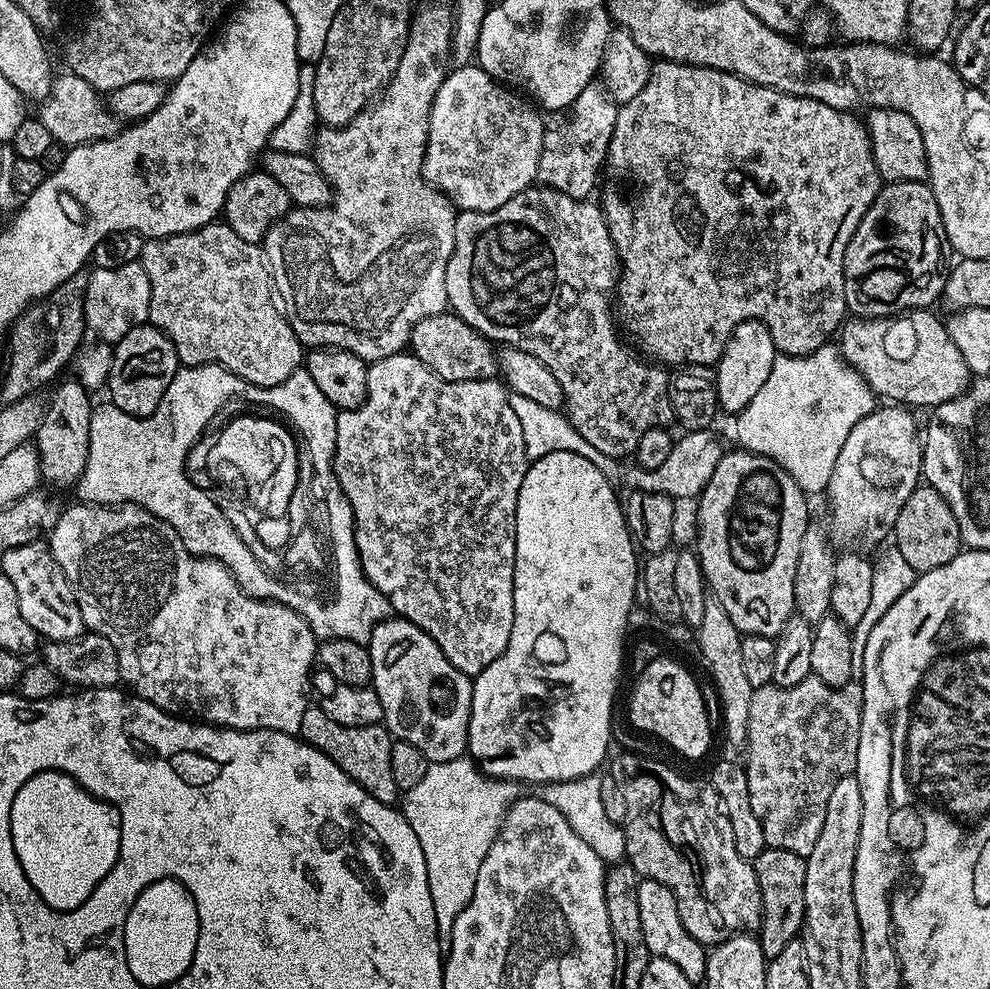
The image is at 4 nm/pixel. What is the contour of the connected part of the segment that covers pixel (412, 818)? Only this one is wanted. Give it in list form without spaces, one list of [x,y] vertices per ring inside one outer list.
[[[467,755],[454,758],[450,762],[429,763],[426,774],[418,786],[403,793],[402,811],[406,822],[418,834],[418,843],[422,845],[422,854],[426,854],[426,874],[430,886],[430,898],[434,902],[434,918],[441,937],[451,937],[452,927],[462,914],[462,910],[470,902],[474,894],[474,886],[478,882],[478,870],[499,834],[504,824],[504,817],[508,815],[508,807],[520,799],[522,788],[514,780],[495,780],[481,772],[476,761]]]

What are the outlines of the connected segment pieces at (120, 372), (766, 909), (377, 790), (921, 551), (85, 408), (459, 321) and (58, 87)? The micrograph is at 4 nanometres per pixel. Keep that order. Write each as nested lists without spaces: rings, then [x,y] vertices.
[[[150,323],[139,324],[130,334],[115,341],[112,349],[112,365],[106,385],[110,402],[118,410],[131,416],[149,416],[158,410],[162,402],[162,394],[166,394],[166,386],[174,378],[181,367],[180,359],[176,356],[170,338],[160,328]]]
[[[767,847],[754,861],[758,886],[762,894],[762,918],[758,939],[765,961],[778,958],[792,940],[801,935],[806,910],[806,866],[805,857],[790,854],[790,850]]]
[[[309,706],[306,714],[302,714],[302,726],[299,737],[322,750],[335,764],[342,766],[362,790],[366,790],[378,802],[395,805],[398,800],[398,789],[394,782],[394,774],[390,771],[390,750],[394,743],[394,737],[383,723],[371,724],[370,726],[342,726],[342,722],[334,722],[330,714],[324,712],[323,707]]]
[[[927,484],[917,485],[899,511],[892,531],[894,546],[918,574],[945,565],[963,549],[960,527],[948,504]]]
[[[75,378],[61,379],[52,389],[52,397],[47,397],[44,417],[40,423],[40,429],[34,437],[34,447],[40,456],[40,478],[45,485],[53,484],[56,488],[71,489],[82,478],[86,470],[86,458],[90,454],[90,418],[94,407],[89,389],[82,387],[80,381]]]
[[[445,310],[434,314],[430,318],[422,318],[418,326],[414,326],[410,341],[410,352],[421,360],[421,362],[434,374],[438,374],[444,380],[491,380],[497,375],[497,349],[493,341],[489,340],[483,332],[476,331],[471,323],[464,321],[465,317],[453,314]]]
[[[71,72],[62,75],[59,73],[53,79],[51,90],[41,104],[39,120],[48,128],[53,141],[63,144],[66,148],[106,140],[115,136],[120,129],[119,120],[108,111],[96,88]]]

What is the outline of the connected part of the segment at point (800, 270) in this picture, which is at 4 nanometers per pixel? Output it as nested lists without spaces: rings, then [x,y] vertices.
[[[660,60],[653,63],[646,86],[634,98],[619,105],[607,163],[629,172],[640,183],[640,196],[627,200],[612,192],[602,200],[602,207],[603,223],[608,224],[606,235],[616,247],[616,255],[620,257],[620,279],[614,293],[618,320],[623,331],[628,331],[640,343],[639,351],[645,357],[664,366],[715,365],[732,331],[747,320],[761,320],[770,330],[770,338],[774,338],[777,353],[785,356],[809,356],[840,332],[848,312],[844,289],[846,246],[882,187],[880,171],[872,153],[872,139],[867,123],[861,117],[859,120],[848,112],[839,112],[828,100],[811,100],[780,92],[777,88],[751,84],[733,72]]]

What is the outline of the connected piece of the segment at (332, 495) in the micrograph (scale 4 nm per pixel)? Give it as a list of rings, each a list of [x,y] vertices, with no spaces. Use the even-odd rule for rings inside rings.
[[[314,458],[306,459],[308,466],[316,466],[318,484],[326,492],[326,500],[328,500],[328,508],[330,508],[330,522],[332,522],[332,532],[334,532],[334,542],[336,542],[336,556],[338,556],[338,570],[340,570],[340,584],[338,584],[336,602],[332,602],[332,606],[328,606],[328,610],[314,610],[312,606],[316,606],[316,602],[312,602],[312,600],[308,602],[306,598],[304,600],[296,598],[296,592],[292,588],[276,584],[268,576],[264,576],[264,572],[258,568],[254,558],[248,554],[248,550],[236,538],[232,528],[230,528],[230,544],[216,544],[216,554],[209,554],[208,557],[225,564],[232,572],[232,577],[240,583],[242,591],[248,593],[249,596],[255,596],[258,600],[272,600],[276,604],[284,604],[286,607],[294,606],[294,611],[302,610],[302,614],[306,612],[306,622],[312,628],[312,633],[321,641],[353,640],[359,644],[367,645],[368,640],[372,637],[374,626],[378,626],[381,620],[389,615],[390,605],[384,595],[381,593],[374,594],[376,588],[368,580],[358,582],[362,586],[352,586],[356,582],[350,582],[350,588],[348,588],[348,582],[346,582],[348,566],[346,564],[352,566],[350,570],[354,574],[356,574],[356,570],[360,565],[360,555],[356,549],[356,523],[352,521],[352,507],[348,499],[345,498],[344,492],[340,489],[340,483],[336,481],[336,473],[332,471],[332,458],[326,458],[326,462],[314,462]],[[242,576],[246,576],[246,580],[243,580],[243,582]],[[338,610],[344,612],[344,614],[338,614]]]

